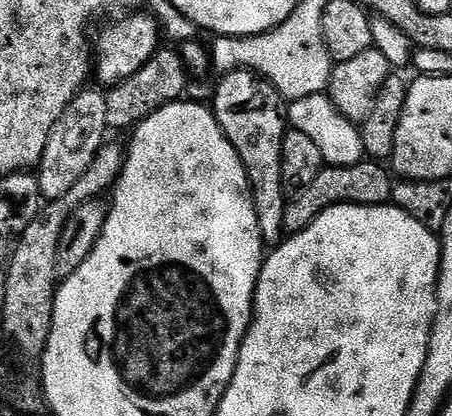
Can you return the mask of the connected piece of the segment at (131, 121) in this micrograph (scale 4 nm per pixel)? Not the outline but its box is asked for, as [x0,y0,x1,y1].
[105,48,191,130]

